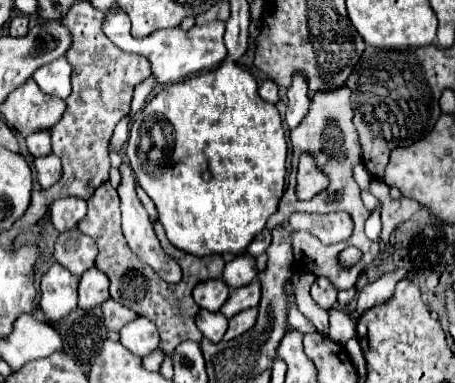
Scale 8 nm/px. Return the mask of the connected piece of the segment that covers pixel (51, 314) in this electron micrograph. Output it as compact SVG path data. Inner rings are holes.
M61 264L51 268L41 278L41 308L47 322L57 322L77 308L77 284L79 278L65 270Z

